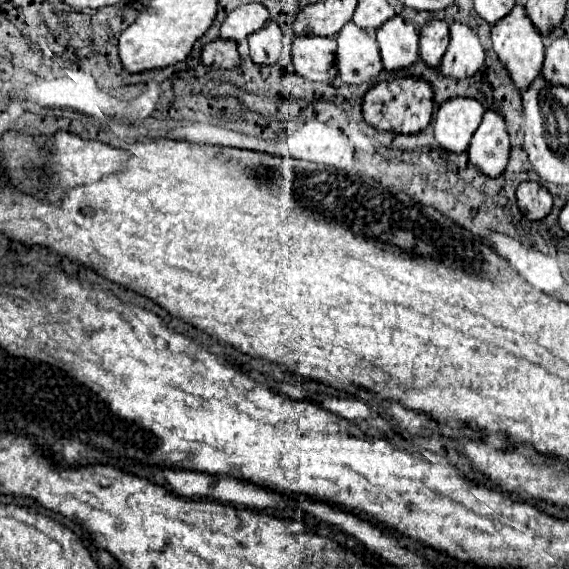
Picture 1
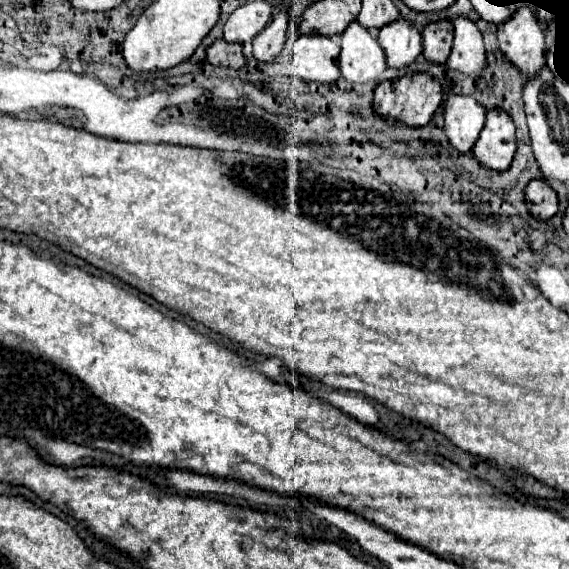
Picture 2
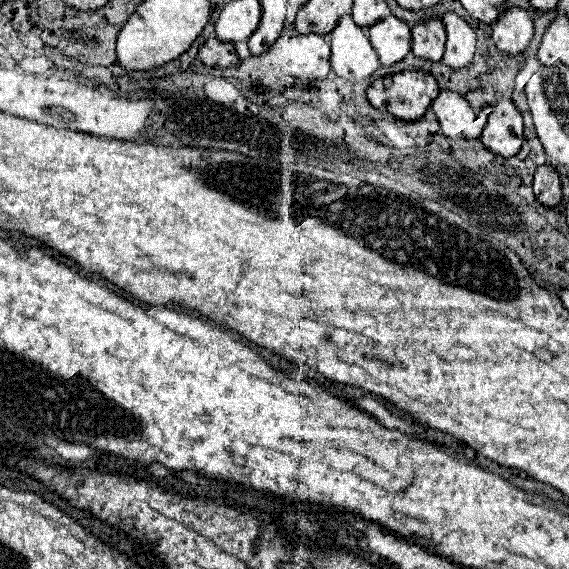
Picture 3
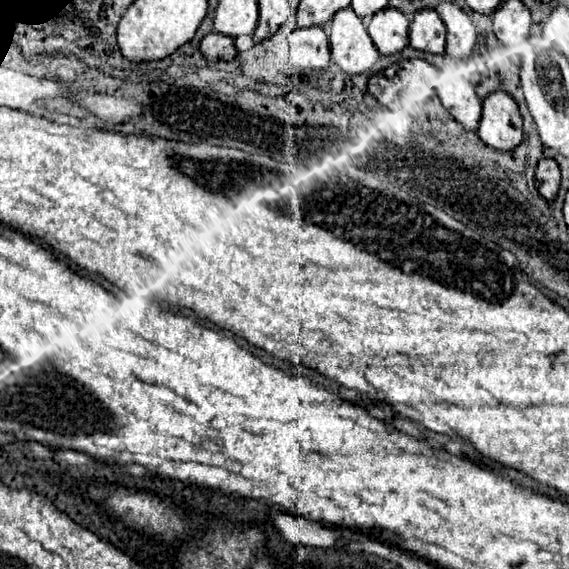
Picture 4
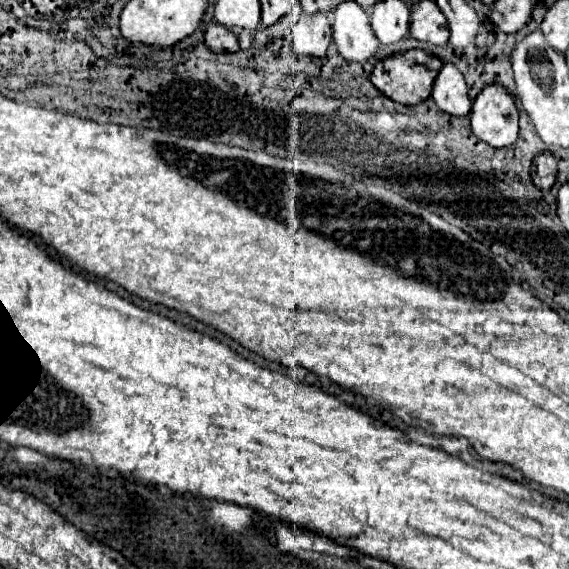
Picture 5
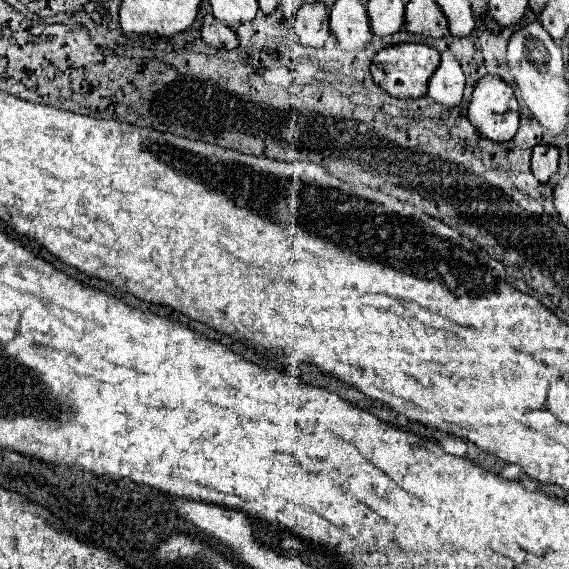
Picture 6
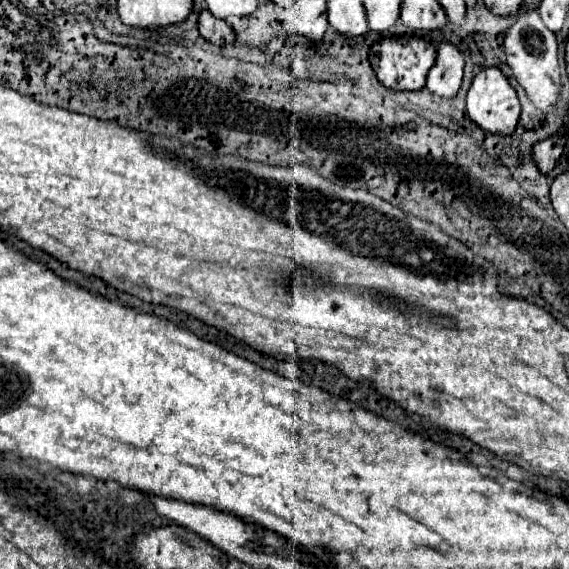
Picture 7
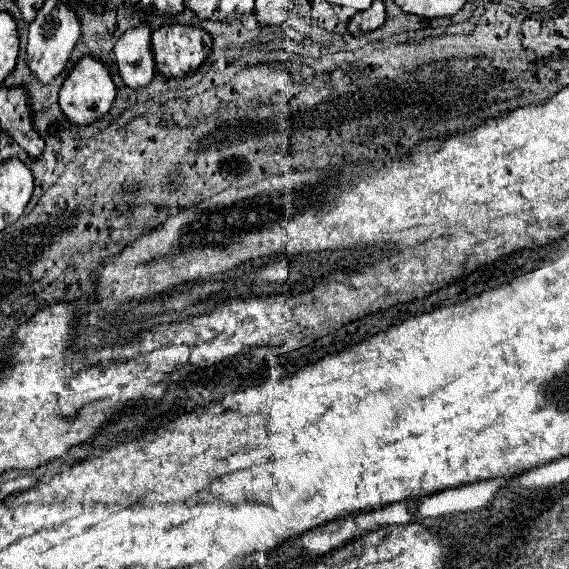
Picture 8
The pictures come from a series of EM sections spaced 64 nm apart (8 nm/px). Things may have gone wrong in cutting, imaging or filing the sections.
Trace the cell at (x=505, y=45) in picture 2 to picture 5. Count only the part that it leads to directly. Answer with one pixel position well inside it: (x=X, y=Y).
(x=510, y=13)

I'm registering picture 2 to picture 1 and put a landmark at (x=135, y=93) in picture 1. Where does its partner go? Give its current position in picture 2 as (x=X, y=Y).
(x=141, y=99)

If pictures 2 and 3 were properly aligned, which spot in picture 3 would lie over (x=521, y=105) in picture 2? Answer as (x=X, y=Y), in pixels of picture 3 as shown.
(x=527, y=101)

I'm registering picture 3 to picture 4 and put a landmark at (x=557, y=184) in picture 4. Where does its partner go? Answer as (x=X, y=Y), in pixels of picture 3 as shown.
(x=558, y=183)

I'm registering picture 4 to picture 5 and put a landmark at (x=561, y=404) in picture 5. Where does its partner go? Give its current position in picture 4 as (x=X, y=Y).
(x=566, y=401)

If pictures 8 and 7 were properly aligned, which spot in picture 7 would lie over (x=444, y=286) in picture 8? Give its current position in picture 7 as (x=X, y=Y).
(x=136, y=290)

